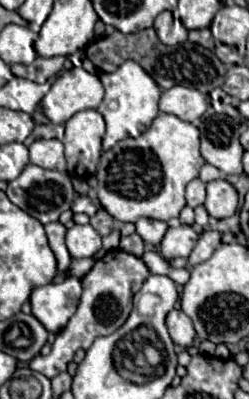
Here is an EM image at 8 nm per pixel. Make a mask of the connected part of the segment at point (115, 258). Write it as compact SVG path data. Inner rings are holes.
M119 248L113 252L107 252L101 260L95 262L91 272L81 280L83 282L83 296L77 306L77 312L67 322L67 326L59 332L59 336L55 338L51 354L35 356L29 362L29 368L45 374L47 378L53 378L59 372L65 372L67 364L73 360L73 354L79 348L87 350L97 336L113 334L119 326L123 326L123 322L127 320L127 316L133 308L133 296L139 290L139 286L145 282L147 276L149 276L149 270L145 268L141 258L127 254Z

